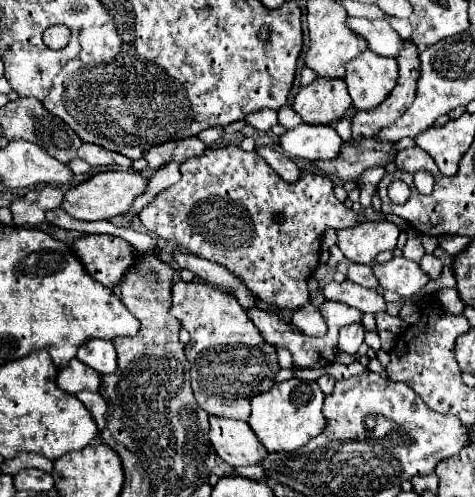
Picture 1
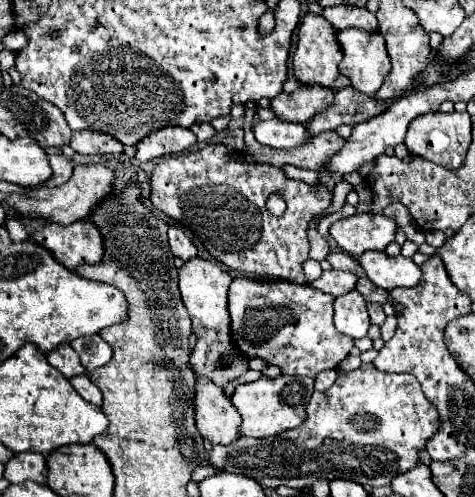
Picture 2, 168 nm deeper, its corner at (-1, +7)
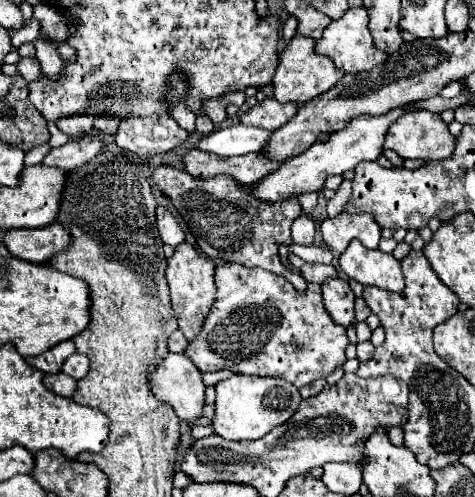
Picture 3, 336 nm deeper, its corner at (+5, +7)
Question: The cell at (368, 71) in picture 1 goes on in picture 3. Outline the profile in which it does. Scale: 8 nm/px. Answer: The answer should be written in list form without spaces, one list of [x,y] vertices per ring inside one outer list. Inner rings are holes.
[[[350,8],[340,20],[334,20],[322,34],[322,38],[316,42],[316,52],[322,52],[328,56],[338,70],[344,70],[346,74],[352,72],[364,72],[372,70],[386,62],[386,54],[376,50],[372,44],[372,34],[368,30],[368,12],[366,8]]]

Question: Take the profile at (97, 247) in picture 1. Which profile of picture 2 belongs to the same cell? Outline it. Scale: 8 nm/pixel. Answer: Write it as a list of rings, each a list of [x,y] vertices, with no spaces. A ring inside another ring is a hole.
[[[86,220],[70,226],[46,224],[44,228],[32,232],[28,240],[50,250],[52,256],[68,270],[82,264],[98,264],[102,258],[102,236],[98,236],[94,224],[86,224]]]

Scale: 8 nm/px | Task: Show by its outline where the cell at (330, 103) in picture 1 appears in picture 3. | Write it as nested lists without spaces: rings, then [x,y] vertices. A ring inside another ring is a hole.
[[[266,98],[256,106],[252,106],[246,114],[242,114],[240,120],[242,124],[248,124],[248,126],[278,130],[298,112],[298,108],[300,104],[280,104],[278,100]]]

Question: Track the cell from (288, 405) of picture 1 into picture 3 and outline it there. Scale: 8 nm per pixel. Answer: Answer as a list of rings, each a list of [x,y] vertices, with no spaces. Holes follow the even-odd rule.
[[[232,376],[216,384],[216,416],[212,420],[214,432],[226,440],[256,440],[272,428],[284,424],[300,404],[296,386],[280,378],[258,376]]]

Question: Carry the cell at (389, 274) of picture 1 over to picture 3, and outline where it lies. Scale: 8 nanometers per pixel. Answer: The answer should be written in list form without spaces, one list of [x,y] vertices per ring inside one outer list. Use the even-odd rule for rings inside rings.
[[[352,240],[340,256],[340,266],[350,280],[364,286],[372,284],[390,292],[404,290],[400,260],[380,250],[368,250],[360,240]]]

